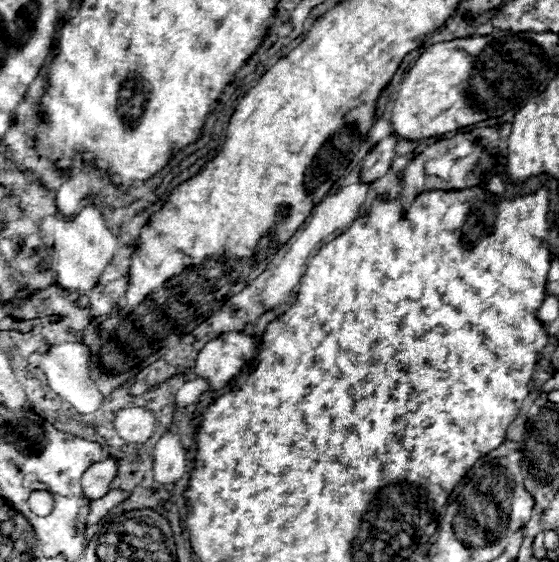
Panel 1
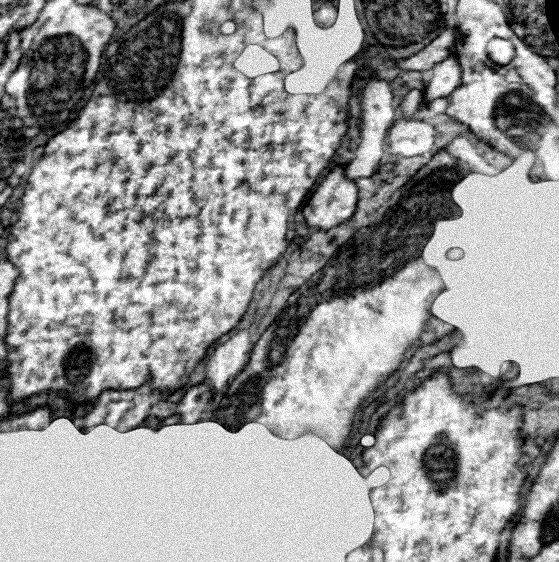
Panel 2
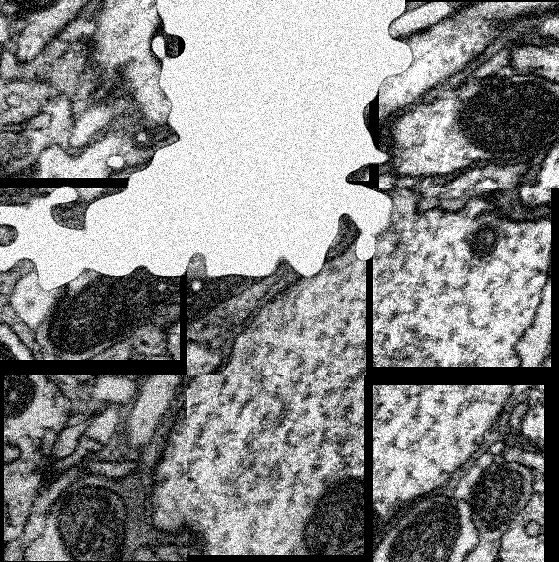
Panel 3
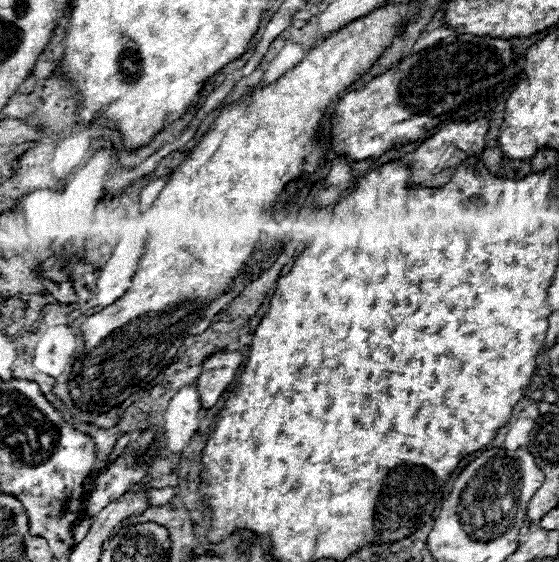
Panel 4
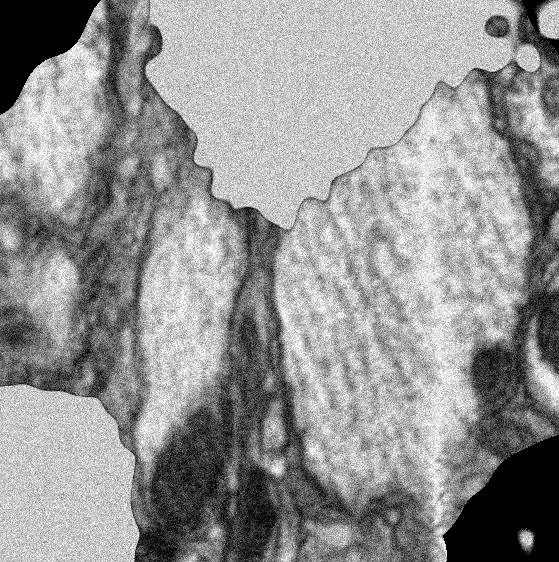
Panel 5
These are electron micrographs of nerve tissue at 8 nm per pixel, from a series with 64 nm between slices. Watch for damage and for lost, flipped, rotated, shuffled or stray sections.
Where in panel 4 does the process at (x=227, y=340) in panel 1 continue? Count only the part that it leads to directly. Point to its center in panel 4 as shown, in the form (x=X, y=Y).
(x=218, y=372)

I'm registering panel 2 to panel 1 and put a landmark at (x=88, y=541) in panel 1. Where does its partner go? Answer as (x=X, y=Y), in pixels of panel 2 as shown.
(x=449, y=15)

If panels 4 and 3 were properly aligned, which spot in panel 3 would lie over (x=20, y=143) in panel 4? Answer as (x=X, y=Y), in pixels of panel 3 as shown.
(x=48, y=89)

